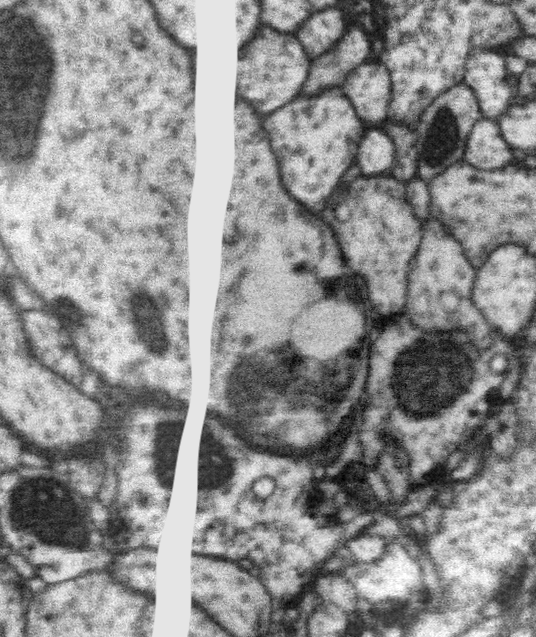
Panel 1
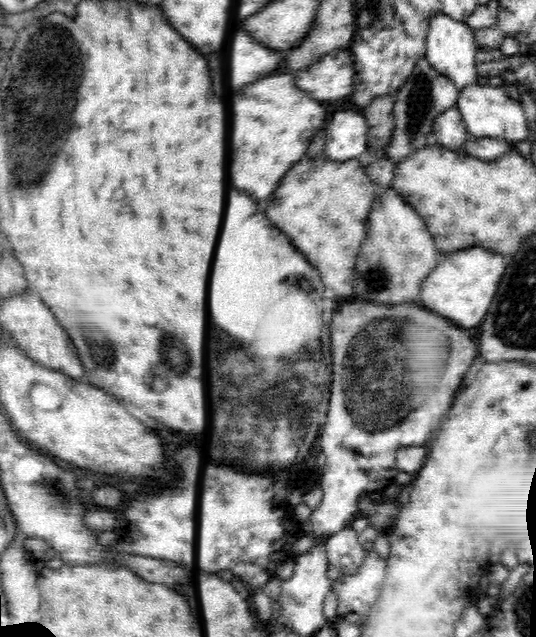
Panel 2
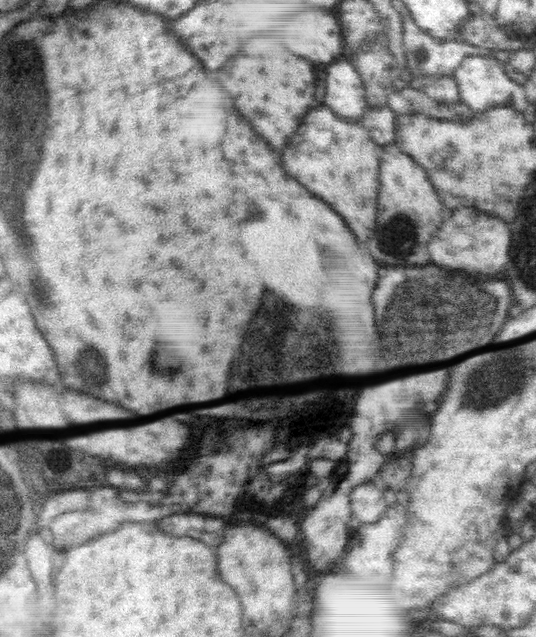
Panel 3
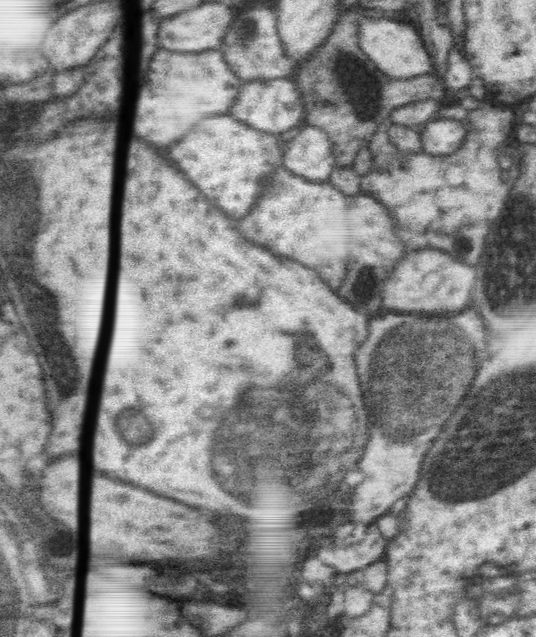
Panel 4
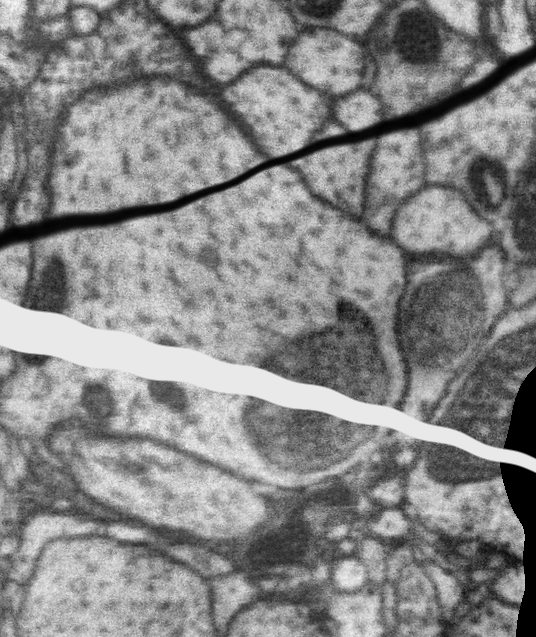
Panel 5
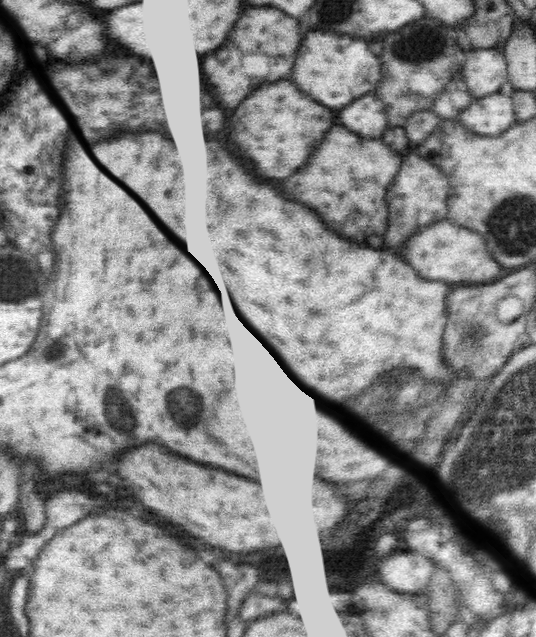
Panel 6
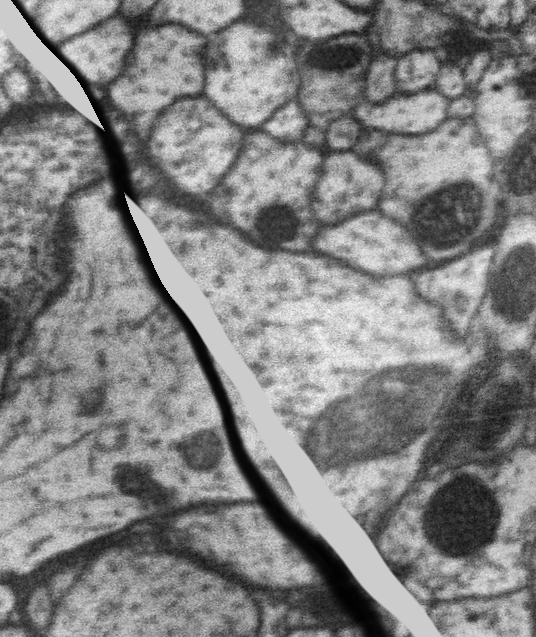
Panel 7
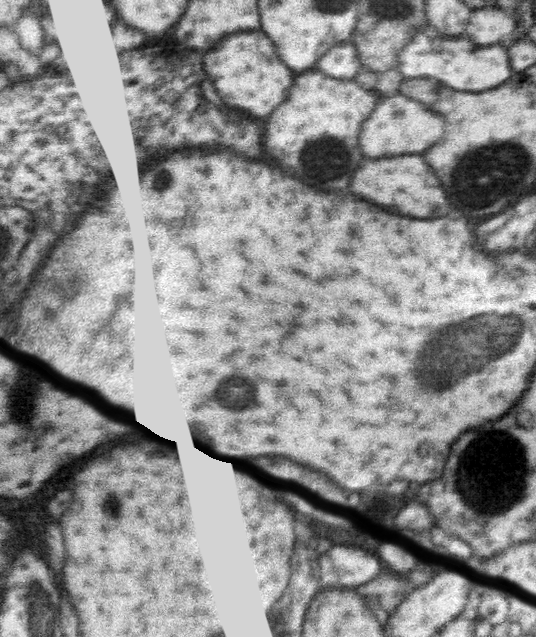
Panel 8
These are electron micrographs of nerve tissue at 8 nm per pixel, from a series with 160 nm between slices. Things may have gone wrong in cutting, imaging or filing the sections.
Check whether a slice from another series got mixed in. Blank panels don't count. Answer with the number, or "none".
none

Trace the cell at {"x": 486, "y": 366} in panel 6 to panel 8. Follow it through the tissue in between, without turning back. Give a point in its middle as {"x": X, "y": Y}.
{"x": 509, "y": 230}

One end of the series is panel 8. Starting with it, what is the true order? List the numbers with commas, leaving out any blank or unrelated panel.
8, 7, 6, 5, 4, 3, 2, 1

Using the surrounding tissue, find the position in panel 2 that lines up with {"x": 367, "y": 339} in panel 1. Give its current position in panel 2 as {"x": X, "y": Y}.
{"x": 319, "y": 342}

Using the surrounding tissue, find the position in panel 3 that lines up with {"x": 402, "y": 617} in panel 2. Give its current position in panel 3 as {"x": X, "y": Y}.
{"x": 426, "y": 565}

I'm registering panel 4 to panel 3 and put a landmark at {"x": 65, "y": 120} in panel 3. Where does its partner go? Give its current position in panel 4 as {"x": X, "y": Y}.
{"x": 66, "y": 186}

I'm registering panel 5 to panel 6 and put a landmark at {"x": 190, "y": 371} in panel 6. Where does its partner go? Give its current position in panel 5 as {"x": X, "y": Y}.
{"x": 198, "y": 343}

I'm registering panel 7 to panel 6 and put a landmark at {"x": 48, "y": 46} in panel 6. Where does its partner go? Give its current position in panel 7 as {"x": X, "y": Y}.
{"x": 34, "y": 80}

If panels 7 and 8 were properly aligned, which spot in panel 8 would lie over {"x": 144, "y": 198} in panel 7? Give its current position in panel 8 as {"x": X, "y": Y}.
{"x": 215, "y": 129}

